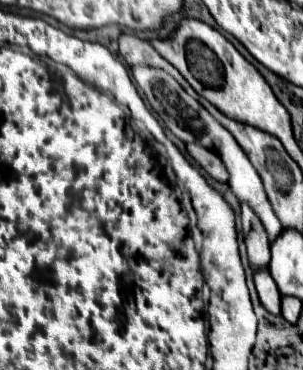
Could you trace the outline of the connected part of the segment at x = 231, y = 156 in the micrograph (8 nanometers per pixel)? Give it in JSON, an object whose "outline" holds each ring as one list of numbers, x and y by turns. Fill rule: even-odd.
{"outline":[[140,65,140,67,134,67,134,69,132,69,132,75,134,75,138,87,144,91,144,95,146,95,150,107,154,109,154,113,164,121,164,125,166,125,180,141,184,141,184,143,194,143,194,141,196,141,196,143,200,143,202,147,214,151,214,153,224,161,224,165,226,165,226,169,228,169,228,173,230,173,228,185,230,185,230,189,232,189,232,193,238,197,240,203,248,205,248,207,256,213,256,217,262,221,262,225,264,225,264,229,266,229,266,233,268,233,268,241,270,241,270,243,276,241,276,239,280,237,280,233,282,233,282,225,280,225,278,217,274,215,274,211,272,211,272,207,270,207,270,201,268,201,268,197,266,197,266,193,264,193,264,187,262,187,262,181,260,181,256,169,252,167,252,163,248,161,248,157,242,153,242,149,240,149,240,145,236,143,236,139,234,139,196,99,192,99,192,97,180,87,180,83,178,83,176,79,172,79,172,77,170,77,168,73,164,73,162,69,152,69,152,67]]}

